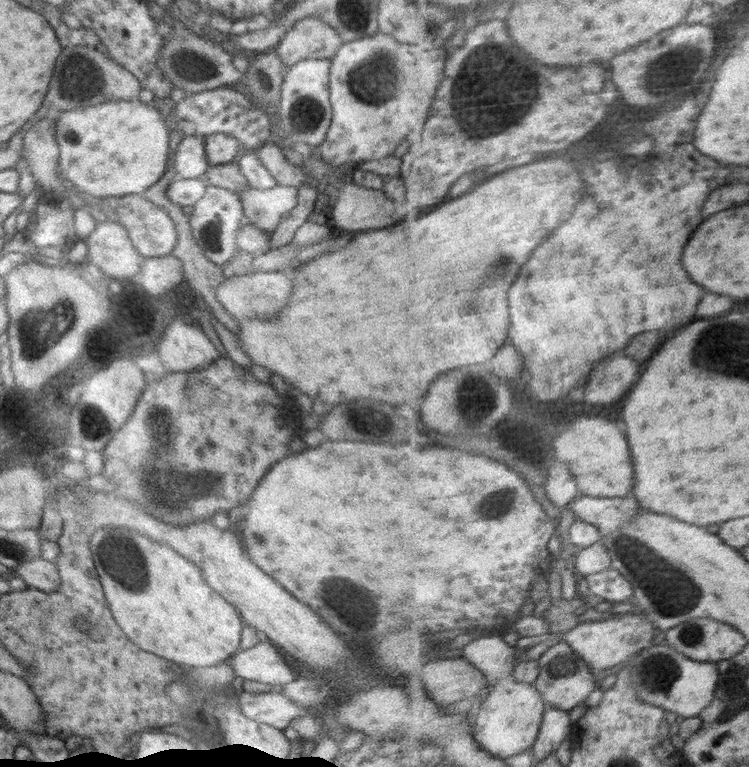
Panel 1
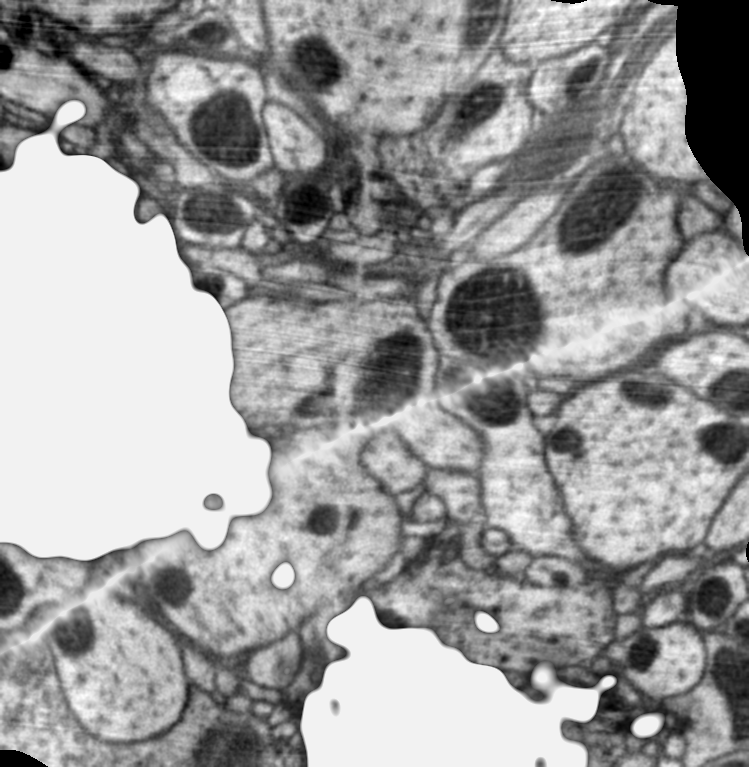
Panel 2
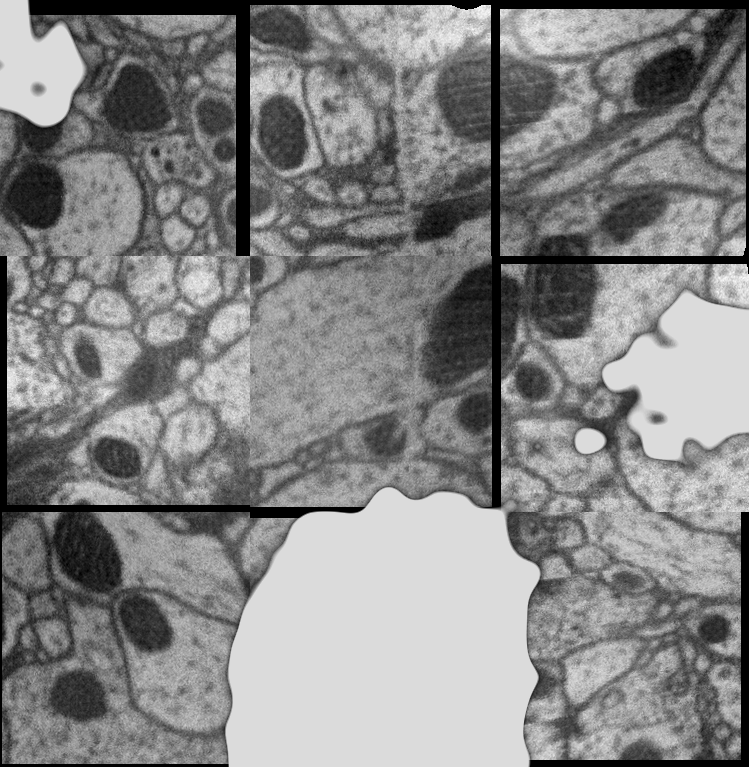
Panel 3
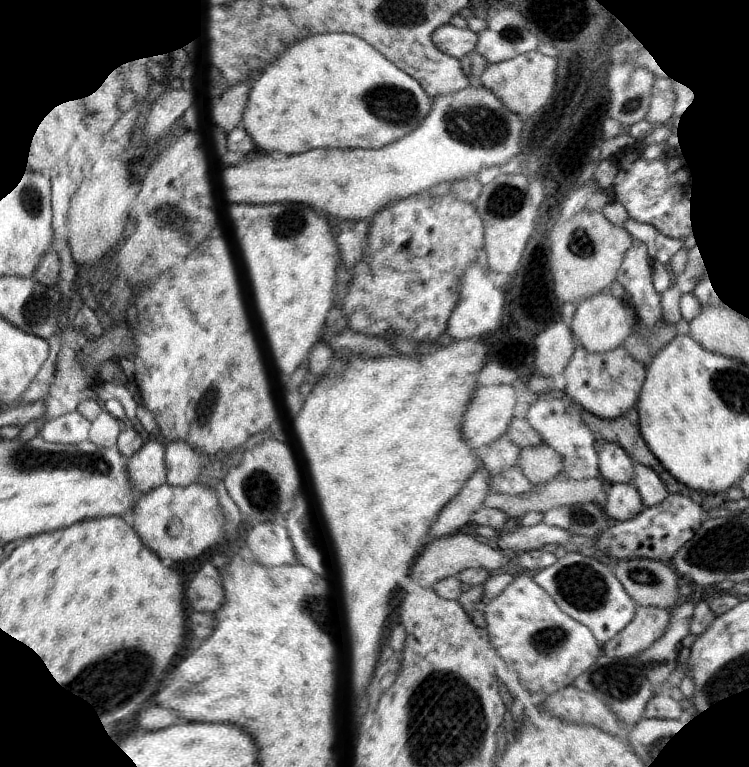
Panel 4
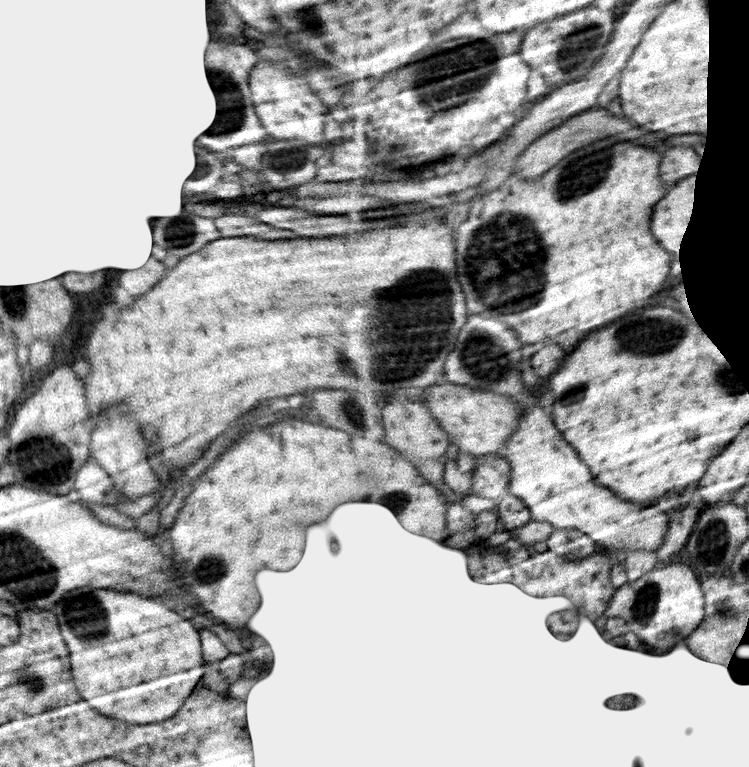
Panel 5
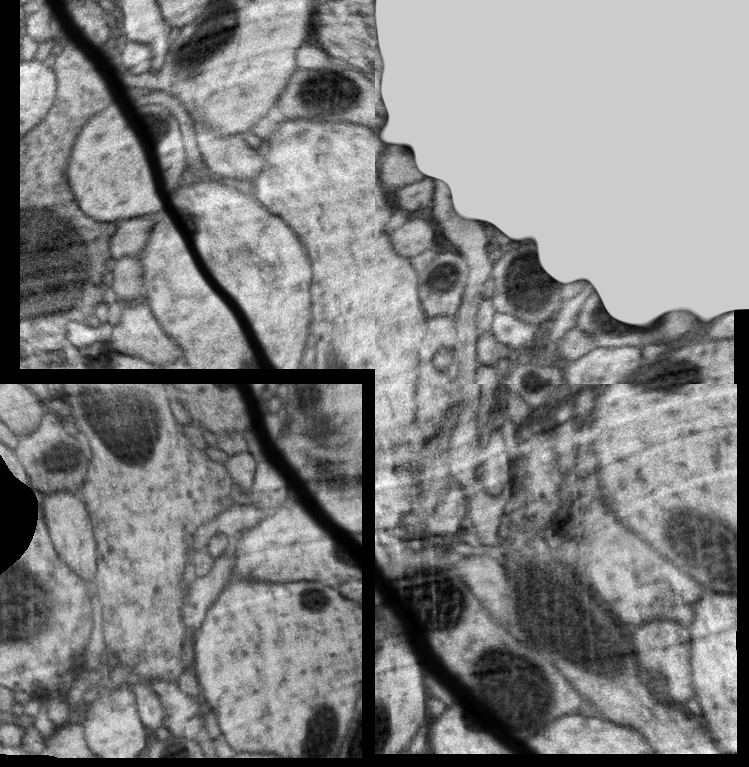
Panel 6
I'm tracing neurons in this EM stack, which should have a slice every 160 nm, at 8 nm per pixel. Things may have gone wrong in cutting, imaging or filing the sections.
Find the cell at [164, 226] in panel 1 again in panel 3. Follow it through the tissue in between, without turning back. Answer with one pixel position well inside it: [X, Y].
[148, 273]

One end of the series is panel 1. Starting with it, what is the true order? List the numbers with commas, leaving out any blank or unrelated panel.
1, 4, 3, 5, 2, 6

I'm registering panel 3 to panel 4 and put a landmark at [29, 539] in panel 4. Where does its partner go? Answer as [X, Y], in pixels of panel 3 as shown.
[720, 531]

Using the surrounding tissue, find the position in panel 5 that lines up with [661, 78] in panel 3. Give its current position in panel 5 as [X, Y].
[581, 55]

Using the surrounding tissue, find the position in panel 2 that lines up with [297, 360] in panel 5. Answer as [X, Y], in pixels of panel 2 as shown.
[285, 398]

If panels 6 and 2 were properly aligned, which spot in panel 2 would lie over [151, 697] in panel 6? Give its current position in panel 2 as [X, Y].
[641, 615]

